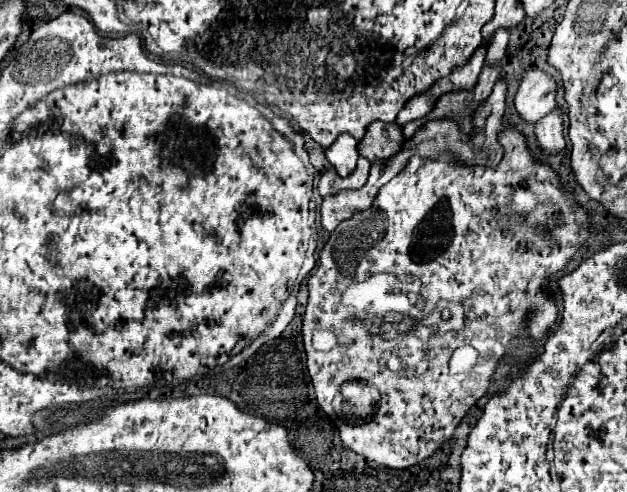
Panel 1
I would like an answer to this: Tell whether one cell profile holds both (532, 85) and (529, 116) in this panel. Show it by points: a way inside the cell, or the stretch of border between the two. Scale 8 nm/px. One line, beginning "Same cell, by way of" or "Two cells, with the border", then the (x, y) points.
Same cell, by way of (523, 99)

